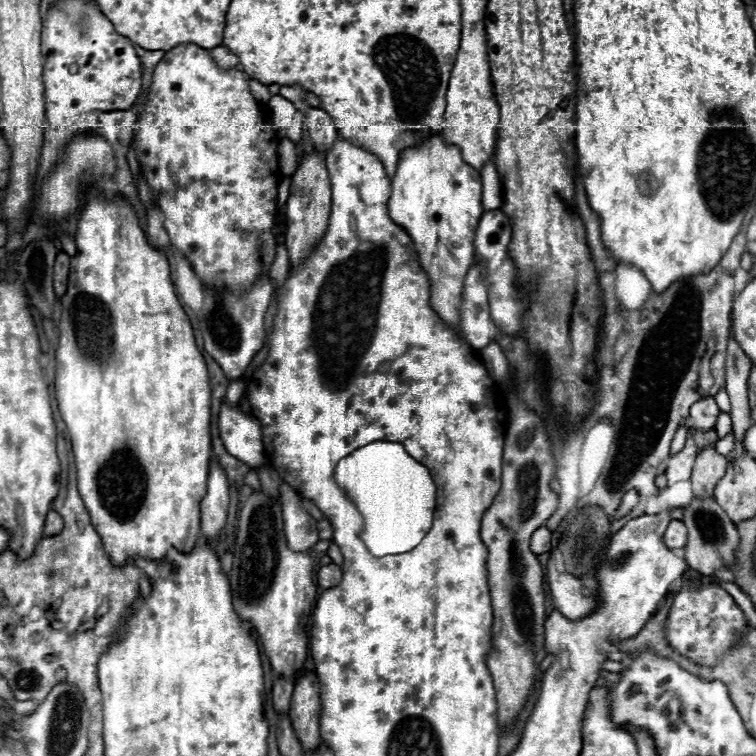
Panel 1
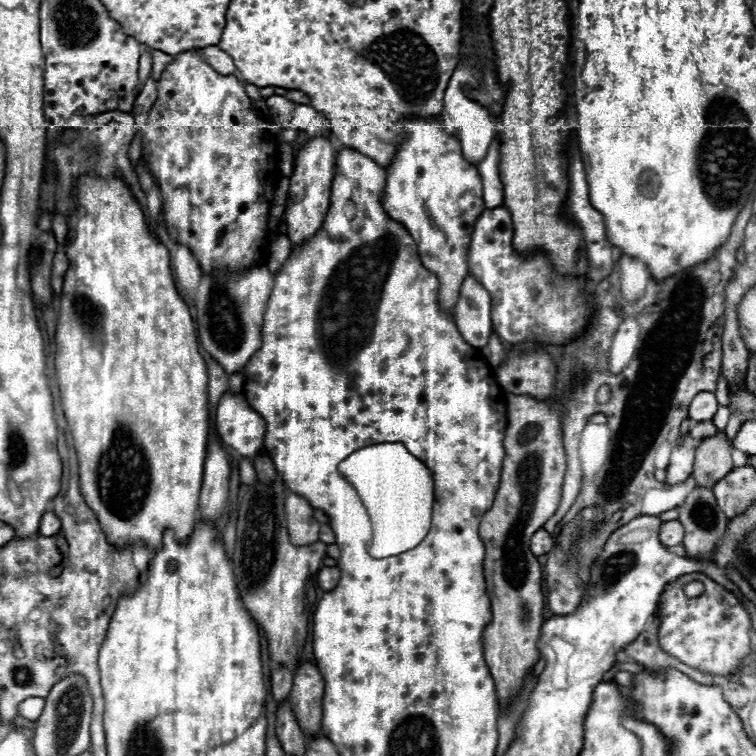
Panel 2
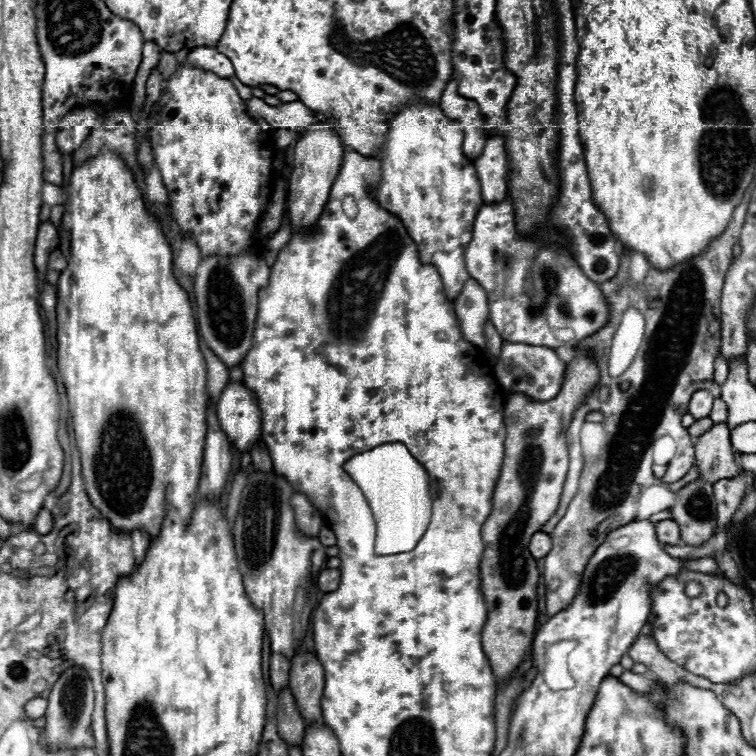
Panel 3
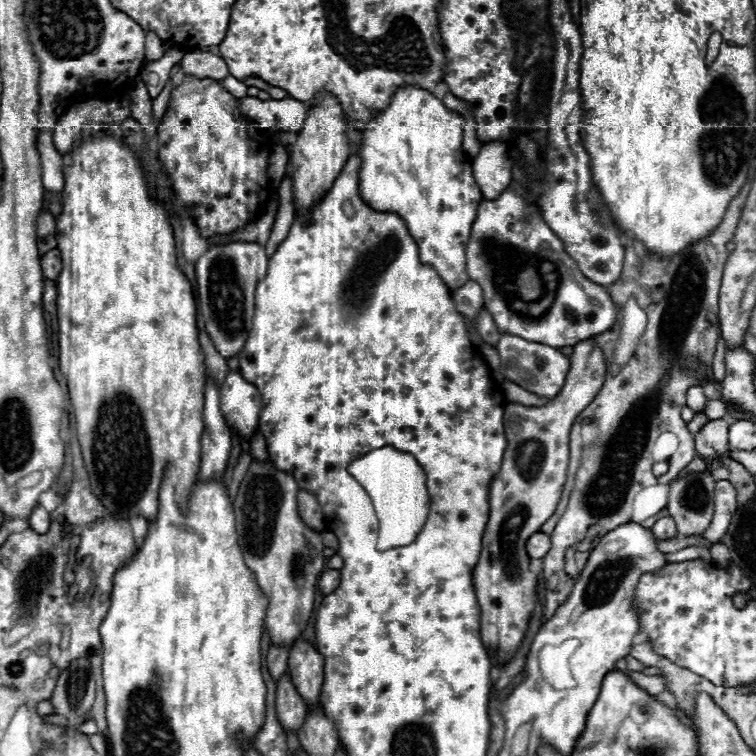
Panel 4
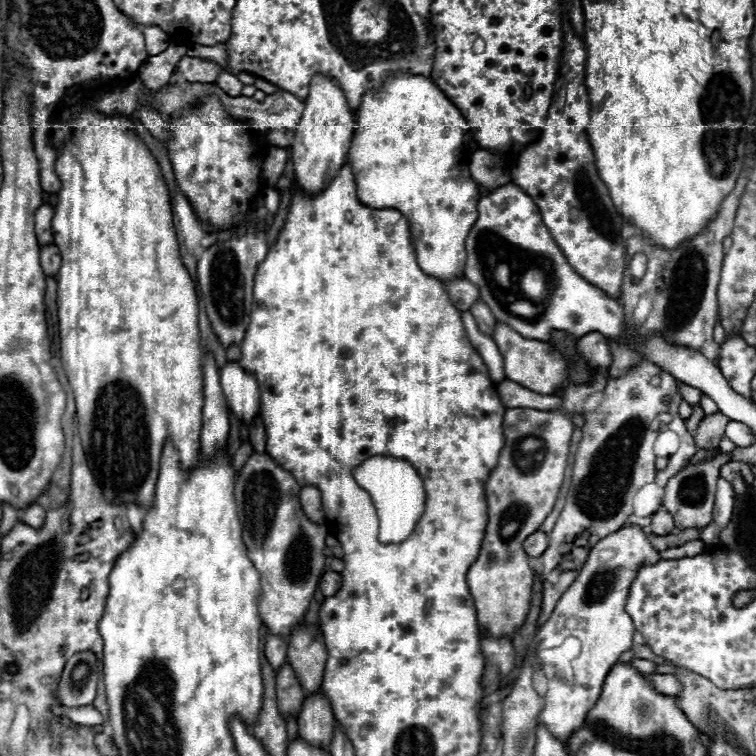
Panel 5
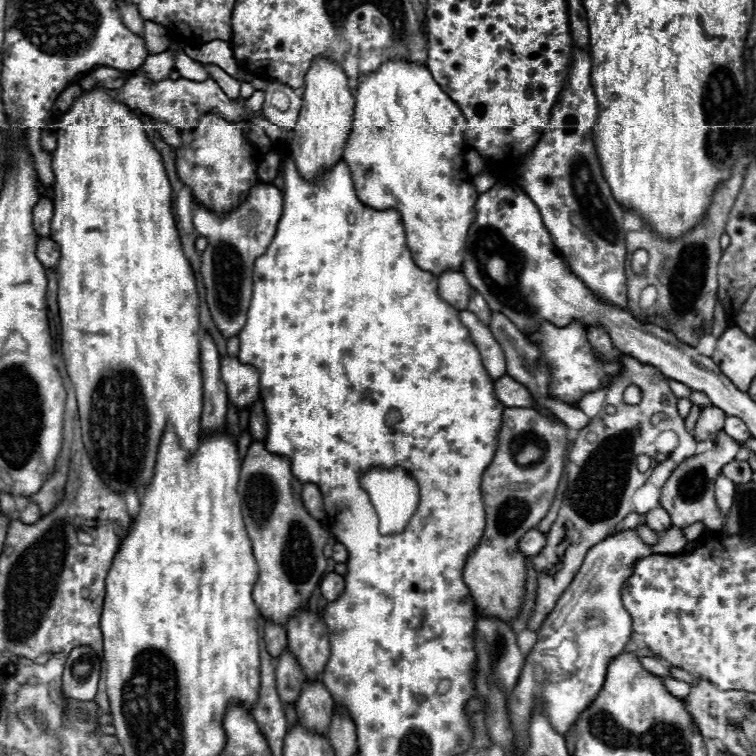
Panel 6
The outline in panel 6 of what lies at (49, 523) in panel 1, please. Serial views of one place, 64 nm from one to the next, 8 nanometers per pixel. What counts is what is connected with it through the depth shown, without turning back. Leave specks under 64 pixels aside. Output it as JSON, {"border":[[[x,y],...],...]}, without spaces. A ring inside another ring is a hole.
{"border":[[[30,502],[24,510],[20,510],[20,520],[22,520],[24,524],[36,524],[40,518],[42,518],[40,508],[38,508],[34,502]]]}

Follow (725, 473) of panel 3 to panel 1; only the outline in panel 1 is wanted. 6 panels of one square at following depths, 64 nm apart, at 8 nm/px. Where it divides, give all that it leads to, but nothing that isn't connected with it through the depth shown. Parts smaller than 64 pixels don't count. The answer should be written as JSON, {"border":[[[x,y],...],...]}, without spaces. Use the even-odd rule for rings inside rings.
{"border":[[[716,448],[702,450],[696,458],[694,472],[692,472],[692,492],[696,498],[710,498],[712,490],[724,476],[728,466],[728,458],[720,456]]]}

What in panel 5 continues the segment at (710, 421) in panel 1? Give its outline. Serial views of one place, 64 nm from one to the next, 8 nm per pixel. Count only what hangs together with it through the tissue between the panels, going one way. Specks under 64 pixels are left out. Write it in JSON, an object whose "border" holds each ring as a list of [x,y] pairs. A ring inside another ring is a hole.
{"border":[[[680,384],[680,392],[682,392],[682,398],[690,404],[690,406],[698,406],[700,404],[700,398],[702,398],[702,392],[698,388],[692,388],[688,384]]]}

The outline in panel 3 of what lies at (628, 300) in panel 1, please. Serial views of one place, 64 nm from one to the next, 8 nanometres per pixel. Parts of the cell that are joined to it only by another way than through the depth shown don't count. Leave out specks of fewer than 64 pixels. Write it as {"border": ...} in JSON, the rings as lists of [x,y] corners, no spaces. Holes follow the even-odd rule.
{"border":[[[634,252],[634,254],[630,256],[630,268],[628,268],[630,282],[638,286],[638,284],[640,284],[640,282],[646,278],[648,270],[650,270],[650,264],[648,264],[648,260],[646,260],[646,258],[644,258],[640,252]]]}

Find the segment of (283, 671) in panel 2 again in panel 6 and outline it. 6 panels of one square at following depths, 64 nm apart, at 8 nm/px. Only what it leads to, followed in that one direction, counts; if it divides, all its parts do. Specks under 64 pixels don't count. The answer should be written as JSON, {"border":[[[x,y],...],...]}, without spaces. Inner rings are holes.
{"border":[[[266,622],[266,630],[264,630],[264,640],[266,640],[266,650],[268,654],[276,660],[282,656],[282,652],[288,646],[288,638],[286,638],[286,630],[282,626],[276,626],[272,622]]]}

